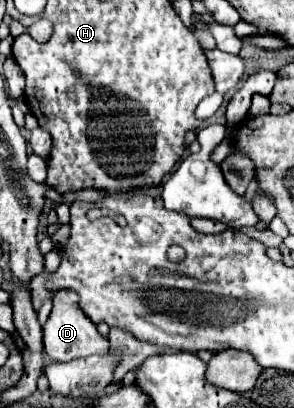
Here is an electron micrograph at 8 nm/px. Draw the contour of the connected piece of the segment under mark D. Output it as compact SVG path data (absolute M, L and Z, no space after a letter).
M62 290L54 298L54 308L44 324L44 352L58 362L68 362L76 358L86 358L92 354L108 354L108 338L100 336L96 324L76 306L76 294Z

